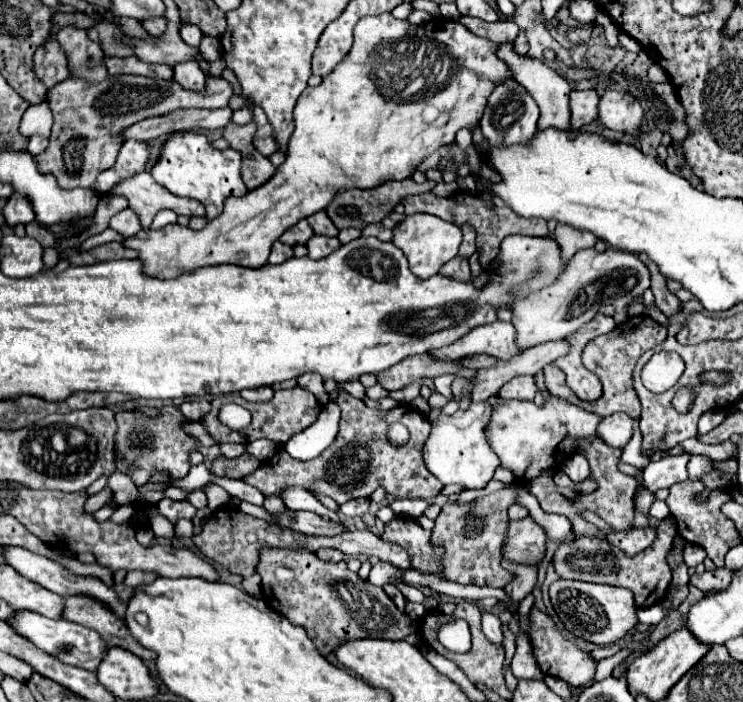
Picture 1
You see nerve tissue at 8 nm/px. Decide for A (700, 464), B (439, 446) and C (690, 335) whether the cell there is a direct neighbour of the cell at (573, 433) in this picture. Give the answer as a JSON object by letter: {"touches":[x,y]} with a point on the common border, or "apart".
{"A":"apart","B":{"touches":[487,439]},"C":"apart"}

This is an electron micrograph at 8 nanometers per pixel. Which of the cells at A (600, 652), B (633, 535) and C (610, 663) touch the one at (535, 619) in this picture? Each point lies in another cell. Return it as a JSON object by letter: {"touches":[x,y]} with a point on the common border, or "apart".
{"A":{"touches":[592,658]},"B":"apart","C":{"touches":[595,670]}}

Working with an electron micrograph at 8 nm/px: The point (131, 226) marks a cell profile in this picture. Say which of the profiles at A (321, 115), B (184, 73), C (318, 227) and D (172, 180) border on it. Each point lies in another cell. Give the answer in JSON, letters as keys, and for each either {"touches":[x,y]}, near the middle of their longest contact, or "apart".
{"A":{"touches":[134,234]},"B":"apart","C":"apart","D":"apart"}

